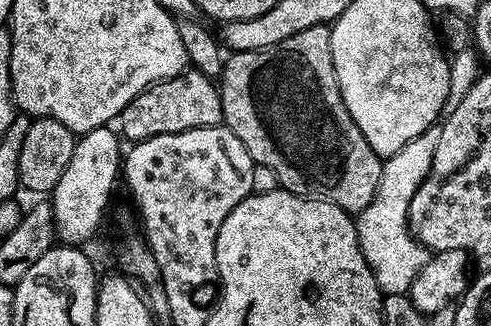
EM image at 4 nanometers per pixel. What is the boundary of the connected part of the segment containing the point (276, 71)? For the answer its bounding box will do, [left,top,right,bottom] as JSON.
[219,25,382,215]

